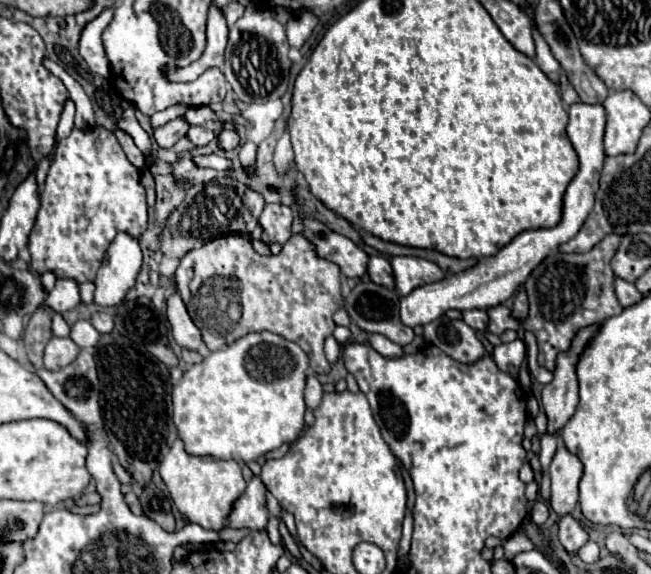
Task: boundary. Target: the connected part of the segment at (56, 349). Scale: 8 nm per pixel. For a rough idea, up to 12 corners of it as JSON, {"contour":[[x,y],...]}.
{"contour":[[53,337],[45,347],[45,367],[67,367],[81,347],[73,339]]}

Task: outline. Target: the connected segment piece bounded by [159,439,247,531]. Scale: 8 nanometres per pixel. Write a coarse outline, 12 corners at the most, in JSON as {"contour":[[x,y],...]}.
{"contour":[[175,439],[159,465],[177,509],[223,529],[245,491],[235,461],[189,455]]}

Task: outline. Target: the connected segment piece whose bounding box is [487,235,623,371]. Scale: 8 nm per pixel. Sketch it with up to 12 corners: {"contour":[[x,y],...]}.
{"contour":[[551,253],[527,279],[529,315],[489,307],[487,331],[523,327],[553,371],[579,327],[619,315],[611,257]]}

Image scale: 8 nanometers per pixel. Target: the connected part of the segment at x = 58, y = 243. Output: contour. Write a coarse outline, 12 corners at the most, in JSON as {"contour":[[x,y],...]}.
{"contour":[[113,131],[57,141],[31,265],[93,281],[113,237],[147,225]]}

